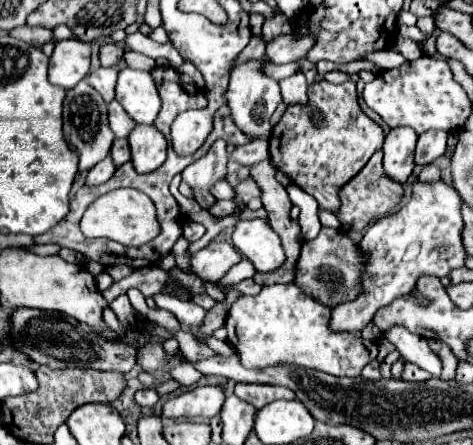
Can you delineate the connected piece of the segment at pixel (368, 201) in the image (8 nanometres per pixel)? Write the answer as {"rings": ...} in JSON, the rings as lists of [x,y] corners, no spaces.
{"rings":[[[382,150],[374,152],[374,156],[368,160],[368,164],[340,190],[340,208],[338,208],[336,216],[342,224],[342,230],[346,230],[346,232],[364,230],[372,220],[378,220],[378,218],[394,212],[402,200],[402,194],[404,194],[402,186],[392,182],[382,170]]]}

